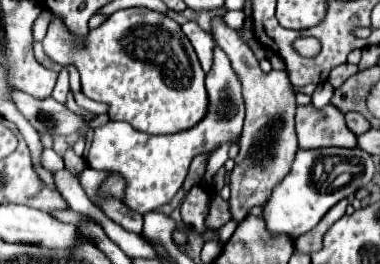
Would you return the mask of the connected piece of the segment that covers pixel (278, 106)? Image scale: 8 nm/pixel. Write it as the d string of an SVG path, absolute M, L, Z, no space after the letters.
M221 17L211 19L211 33L217 45L227 53L233 71L237 73L243 99L245 99L245 125L239 141L239 155L235 157L235 169L231 171L231 213L233 219L243 221L251 207L263 205L271 189L285 177L295 153L297 153L297 137L295 137L295 93L289 77L283 71L263 73L259 69L259 61L255 59L249 45L239 37L239 33L225 25Z

